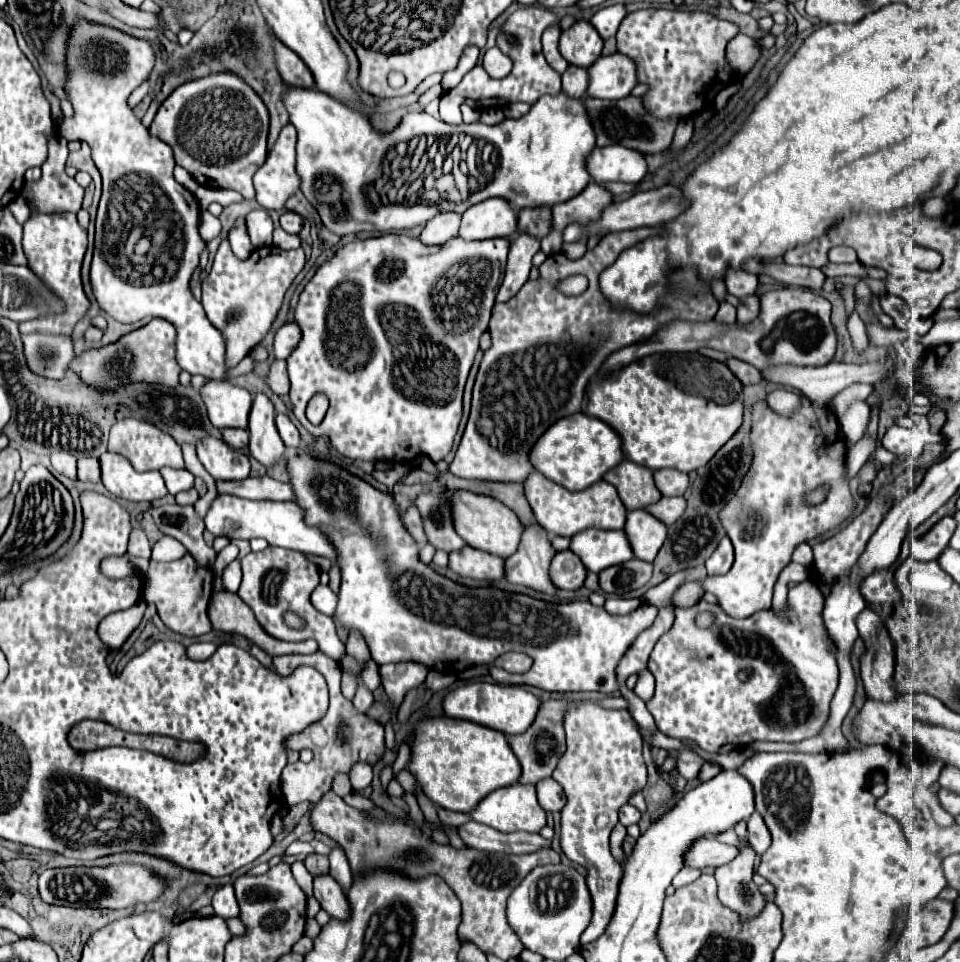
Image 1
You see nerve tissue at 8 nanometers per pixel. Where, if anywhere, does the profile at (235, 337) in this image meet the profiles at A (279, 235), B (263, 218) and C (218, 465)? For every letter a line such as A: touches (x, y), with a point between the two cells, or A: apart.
A: touches (285, 248)
B: touches (262, 247)
C: apart

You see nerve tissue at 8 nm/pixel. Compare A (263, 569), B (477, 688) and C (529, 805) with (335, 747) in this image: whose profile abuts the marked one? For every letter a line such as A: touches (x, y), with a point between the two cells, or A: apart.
A: touches (328, 655)
B: apart
C: apart

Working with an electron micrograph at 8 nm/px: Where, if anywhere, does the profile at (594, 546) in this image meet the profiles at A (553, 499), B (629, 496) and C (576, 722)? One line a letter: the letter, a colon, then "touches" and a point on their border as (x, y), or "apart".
A: touches (595, 527)
B: apart
C: apart

